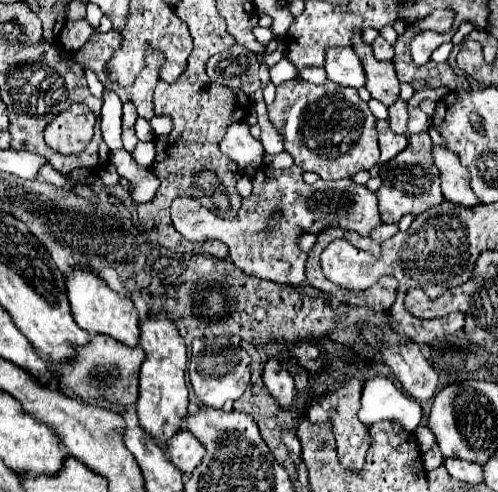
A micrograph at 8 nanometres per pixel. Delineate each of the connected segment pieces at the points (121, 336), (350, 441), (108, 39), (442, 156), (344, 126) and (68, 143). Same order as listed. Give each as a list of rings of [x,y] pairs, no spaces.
[[[75,268],[71,276],[67,278],[67,292],[71,302],[71,314],[75,322],[87,330],[89,334],[105,334],[111,336],[125,346],[137,346],[139,344],[139,316],[131,300],[121,298],[117,292],[113,292],[103,280],[97,278],[97,274]]]
[[[357,378],[341,382],[329,392],[329,396],[315,400],[307,410],[307,418],[311,422],[331,422],[333,436],[337,440],[337,456],[341,460],[341,466],[347,468],[349,472],[355,472],[355,474],[361,472],[361,468],[365,464],[365,454],[371,444],[369,428],[357,418],[357,412],[361,406],[361,388],[363,388],[363,384]]]
[[[109,30],[107,34],[95,32],[89,38],[89,42],[83,44],[77,52],[69,54],[69,58],[75,60],[75,62],[79,62],[83,68],[91,68],[105,86],[113,86],[107,80],[107,76],[103,72],[103,66],[109,60],[109,56],[119,48],[119,44],[121,44],[121,38],[119,38],[117,30]]]
[[[433,146],[433,160],[441,172],[441,190],[445,200],[465,208],[477,206],[479,200],[469,184],[469,170],[459,162],[459,158],[447,148]]]
[[[293,78],[277,86],[275,102],[267,110],[269,110],[271,124],[285,138],[285,144],[289,146],[289,152],[295,158],[295,164],[301,166],[303,170],[317,172],[325,180],[337,180],[337,178],[353,176],[359,170],[369,170],[373,164],[379,162],[379,142],[377,142],[377,128],[375,128],[377,120],[369,112],[367,102],[359,98],[355,88],[345,88],[331,80],[325,80],[323,84],[315,86],[305,82],[303,78]]]
[[[71,104],[45,128],[45,142],[59,154],[79,154],[93,136],[95,116],[85,104]]]

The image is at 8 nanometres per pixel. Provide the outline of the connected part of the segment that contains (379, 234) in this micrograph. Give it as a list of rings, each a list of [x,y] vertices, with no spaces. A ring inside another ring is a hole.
[[[379,224],[379,226],[371,232],[371,238],[373,238],[375,242],[383,242],[383,240],[391,238],[395,232],[397,232],[397,226],[393,226],[393,224]]]

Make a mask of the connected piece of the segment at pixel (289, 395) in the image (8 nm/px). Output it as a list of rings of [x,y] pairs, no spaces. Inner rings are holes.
[[[271,358],[271,360],[265,364],[263,382],[265,382],[269,394],[277,400],[277,404],[279,404],[281,408],[285,408],[285,410],[293,408],[295,398],[297,398],[297,394],[295,394],[295,382],[293,382],[293,378],[289,376],[287,368],[285,368],[279,360]]]

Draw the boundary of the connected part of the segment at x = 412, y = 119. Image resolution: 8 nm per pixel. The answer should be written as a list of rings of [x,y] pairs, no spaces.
[[[415,108],[413,112],[409,112],[409,134],[419,134],[419,132],[425,132],[427,128],[429,128],[429,116],[423,112],[423,110],[419,110],[419,108]]]

